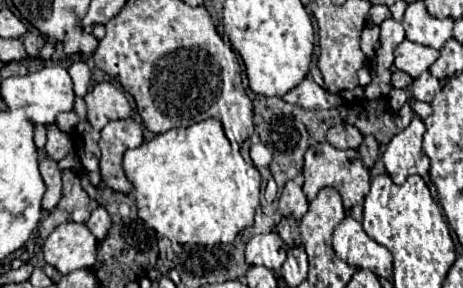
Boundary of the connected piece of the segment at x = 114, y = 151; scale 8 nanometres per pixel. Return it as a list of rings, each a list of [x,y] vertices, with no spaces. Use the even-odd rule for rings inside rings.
[[[115,120],[101,130],[101,180],[105,186],[127,194],[133,186],[123,172],[123,154],[143,142],[143,130],[135,120]]]

